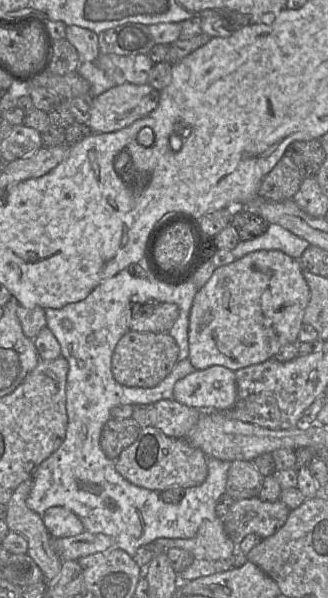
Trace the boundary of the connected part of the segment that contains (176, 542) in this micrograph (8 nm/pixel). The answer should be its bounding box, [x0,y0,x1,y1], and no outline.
[151,518,237,560]

